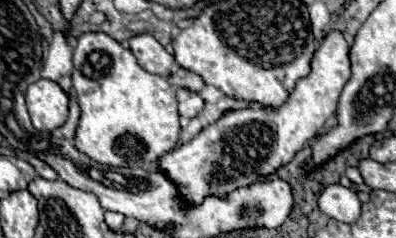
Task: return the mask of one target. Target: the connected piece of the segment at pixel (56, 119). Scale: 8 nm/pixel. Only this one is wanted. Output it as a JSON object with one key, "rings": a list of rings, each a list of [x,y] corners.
{"rings":[[[37,80],[27,88],[27,108],[31,122],[37,130],[53,132],[67,120],[69,98],[63,88],[53,80]]]}

